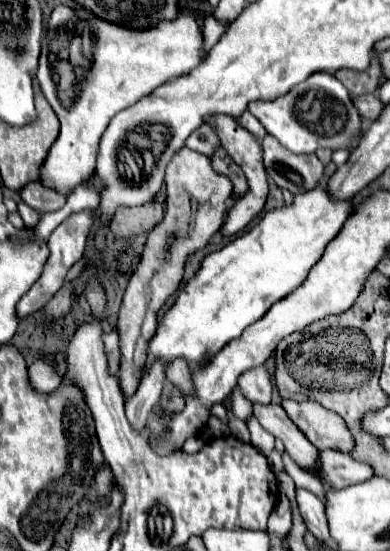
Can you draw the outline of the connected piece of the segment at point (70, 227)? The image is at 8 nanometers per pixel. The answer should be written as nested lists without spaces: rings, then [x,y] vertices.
[[[82,211],[82,213],[72,213],[68,219],[64,219],[50,235],[48,239],[48,249],[50,249],[50,257],[46,259],[46,265],[44,265],[44,271],[42,275],[38,277],[38,281],[32,285],[32,289],[18,301],[16,305],[16,313],[18,313],[18,319],[24,319],[36,311],[40,311],[52,297],[54,293],[62,287],[64,283],[64,277],[68,273],[68,269],[82,257],[84,253],[84,247],[86,247],[86,237],[90,233],[90,225],[92,225],[92,213],[90,211]]]

